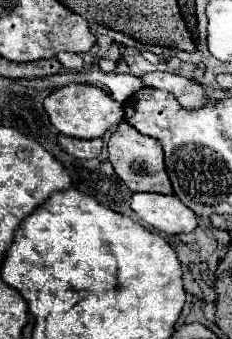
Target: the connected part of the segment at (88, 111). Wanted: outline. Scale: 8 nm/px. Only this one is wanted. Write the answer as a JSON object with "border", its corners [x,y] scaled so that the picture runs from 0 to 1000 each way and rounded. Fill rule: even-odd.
{"border":[[[297,248],[280,260],[246,260],[194,289],[185,313],[220,366],[263,395],[315,407],[435,407],[470,372],[530,354],[530,313],[504,307],[444,260],[392,248]]]}

